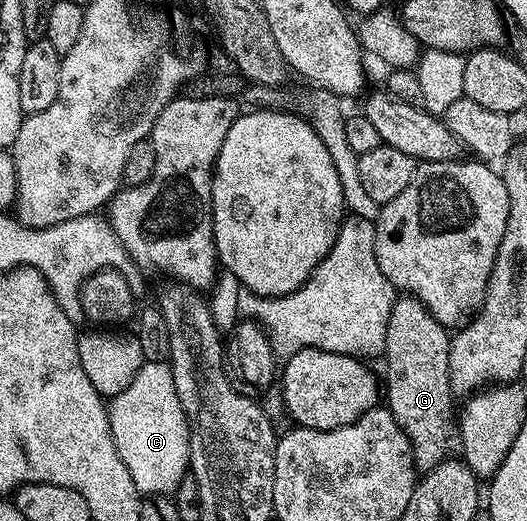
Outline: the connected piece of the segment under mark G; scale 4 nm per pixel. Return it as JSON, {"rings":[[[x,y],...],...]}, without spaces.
{"rings":[[[409,295],[395,300],[386,332],[384,397],[390,400],[388,408],[396,423],[400,423],[408,435],[414,468],[423,474],[432,472],[441,461],[447,460],[450,437],[452,441],[456,433],[456,394],[450,386],[448,367],[451,340],[447,326],[441,325],[424,303]]]}

